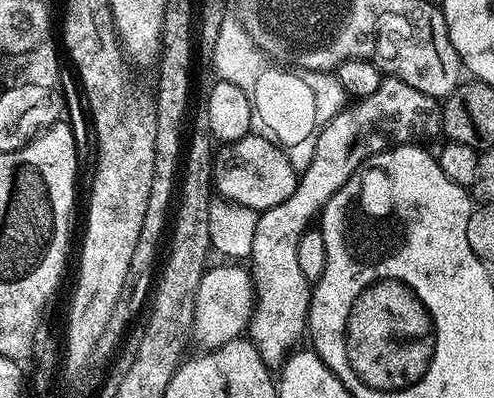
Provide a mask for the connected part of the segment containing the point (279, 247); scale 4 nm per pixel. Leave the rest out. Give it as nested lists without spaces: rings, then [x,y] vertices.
[[[384,77],[369,97],[348,104],[320,126],[314,136],[313,157],[302,168],[290,197],[281,201],[281,205],[273,205],[262,212],[257,221],[257,233],[249,256],[249,271],[257,290],[249,338],[272,369],[286,360],[296,346],[294,343],[302,335],[304,338],[308,330],[307,314],[311,308],[313,287],[305,273],[301,273],[297,245],[312,226],[311,218],[322,212],[341,185],[345,185],[345,181],[349,181],[349,177],[353,177],[355,170],[371,155],[388,150],[392,145],[427,145],[430,139],[440,138],[443,130],[443,112],[437,100],[394,77]]]

